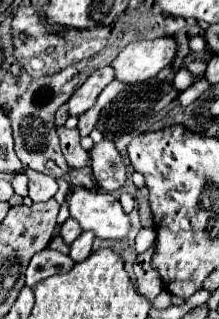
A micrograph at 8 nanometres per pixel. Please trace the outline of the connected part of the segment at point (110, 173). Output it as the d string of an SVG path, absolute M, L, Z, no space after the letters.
M101 140L99 144L91 146L89 154L91 154L91 170L97 186L107 192L119 190L125 184L127 168L115 144L111 140Z

